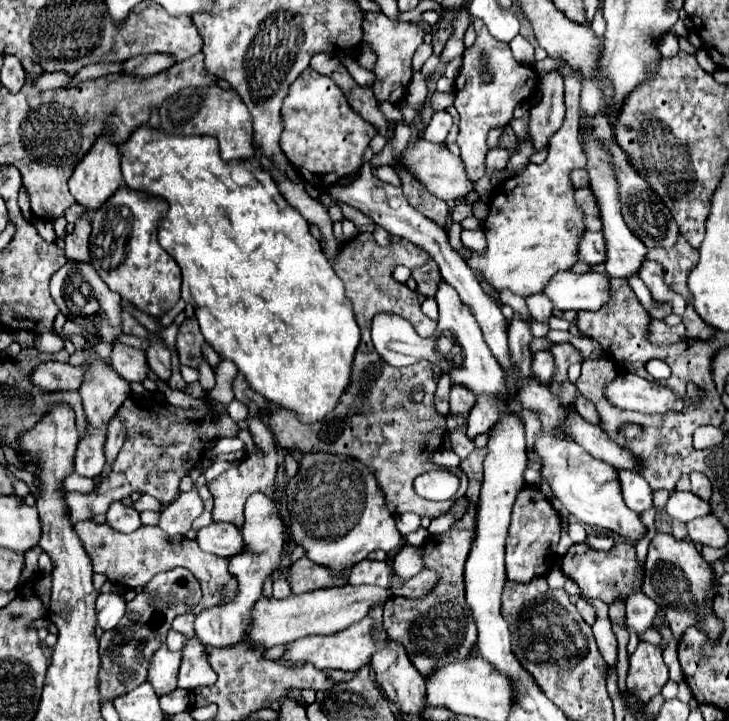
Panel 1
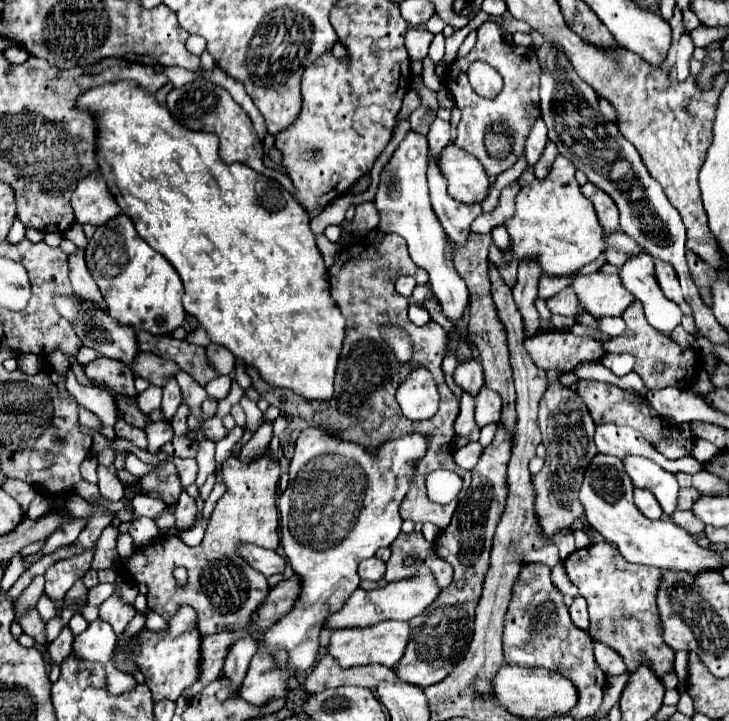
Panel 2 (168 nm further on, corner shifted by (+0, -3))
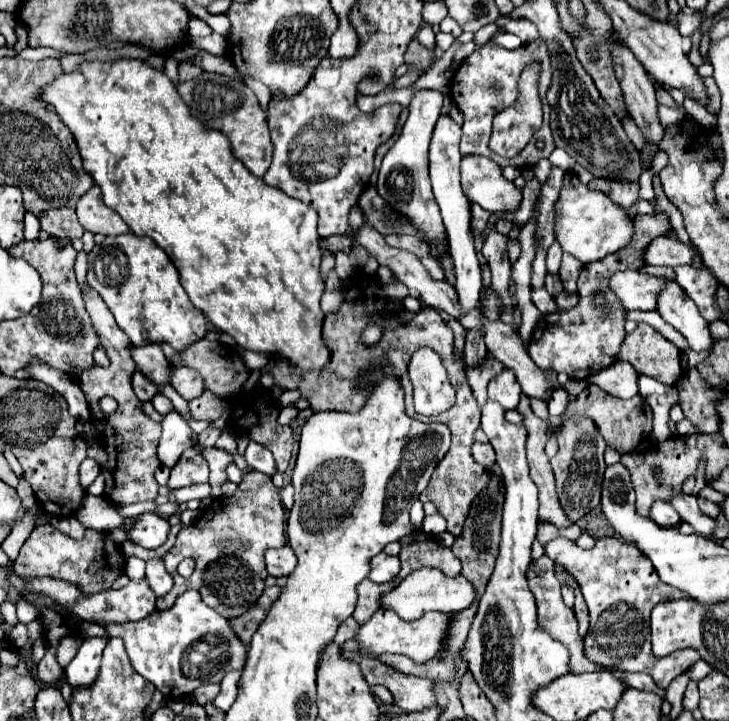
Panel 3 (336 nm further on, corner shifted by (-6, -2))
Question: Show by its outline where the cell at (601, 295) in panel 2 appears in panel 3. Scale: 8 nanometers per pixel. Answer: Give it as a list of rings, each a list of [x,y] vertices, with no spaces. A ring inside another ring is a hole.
[[[616,272],[610,278],[612,292],[622,300],[626,310],[656,310],[658,294],[664,290],[664,278],[644,272]]]

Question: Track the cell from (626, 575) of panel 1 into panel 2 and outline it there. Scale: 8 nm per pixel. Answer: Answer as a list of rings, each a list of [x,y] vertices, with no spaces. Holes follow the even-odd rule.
[[[606,541],[574,551],[564,559],[564,569],[588,603],[590,637],[618,651],[630,671],[640,663],[652,663],[654,671],[664,677],[674,663],[674,651],[664,643],[662,621],[656,607],[656,589],[662,571],[622,559],[620,551]]]

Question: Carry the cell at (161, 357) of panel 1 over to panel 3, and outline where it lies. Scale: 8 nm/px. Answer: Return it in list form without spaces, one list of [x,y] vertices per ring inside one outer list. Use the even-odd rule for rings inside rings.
[[[172,410],[164,416],[162,422],[162,438],[158,444],[158,458],[166,468],[174,468],[180,460],[180,454],[196,444],[196,434],[188,428],[188,424],[182,420],[182,416]]]

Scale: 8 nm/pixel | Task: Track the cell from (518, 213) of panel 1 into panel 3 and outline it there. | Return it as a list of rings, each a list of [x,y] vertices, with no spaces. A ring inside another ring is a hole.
[[[568,172],[564,176],[564,186],[556,202],[556,240],[564,246],[568,254],[576,256],[582,264],[596,262],[628,246],[632,234],[634,224],[624,208],[614,204],[604,192],[590,190],[576,178],[574,172]]]

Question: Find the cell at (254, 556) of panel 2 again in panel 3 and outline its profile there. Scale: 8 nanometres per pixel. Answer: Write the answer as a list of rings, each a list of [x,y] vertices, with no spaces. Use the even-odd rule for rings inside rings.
[[[284,546],[280,550],[268,550],[266,566],[268,566],[268,574],[274,578],[290,576],[290,572],[296,568],[296,556],[290,546]]]

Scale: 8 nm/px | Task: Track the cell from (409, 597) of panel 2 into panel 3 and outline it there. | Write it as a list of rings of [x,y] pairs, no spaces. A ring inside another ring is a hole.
[[[420,568],[414,570],[408,578],[404,578],[392,592],[384,594],[382,608],[384,610],[396,610],[396,614],[404,620],[416,620],[424,616],[426,612],[460,612],[470,608],[470,604],[476,598],[476,590],[472,582],[468,582],[462,574],[456,578],[448,578],[436,568]]]

